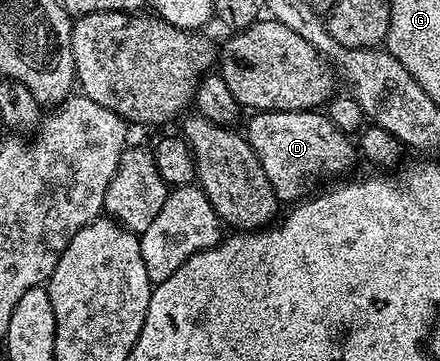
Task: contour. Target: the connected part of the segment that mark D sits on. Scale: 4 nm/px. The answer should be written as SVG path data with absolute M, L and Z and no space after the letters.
M270 109L267 111L253 112L249 117L252 118L250 118L248 121L248 129L246 128L246 136L248 138L248 142L250 143L250 147L254 151L254 155L258 155L258 163L262 163L262 171L266 171L266 179L270 179L270 187L274 187L277 198L279 198L281 202L299 202L301 198L305 196L306 190L304 190L304 188L307 187L308 180L310 180L311 177L332 177L328 179L339 178L341 175L344 175L339 175L339 173L346 172L347 169L355 163L356 157L358 161L358 149L357 146L354 144L353 138L349 136L349 134L343 133L340 128L337 127L337 125L335 125L335 123L333 123L333 121L331 121L323 112L313 111L310 109L303 109L302 111L274 111L273 109Z

